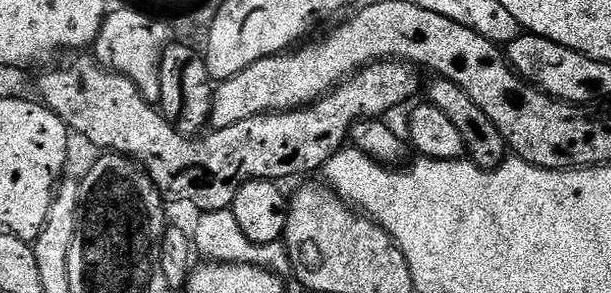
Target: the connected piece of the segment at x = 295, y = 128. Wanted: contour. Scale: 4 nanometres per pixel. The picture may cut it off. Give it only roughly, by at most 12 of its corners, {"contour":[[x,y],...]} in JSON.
{"contour":[[91,55],[39,99],[161,196],[231,209],[251,180],[319,173],[359,120],[420,88],[381,60],[307,108],[199,138]]}

